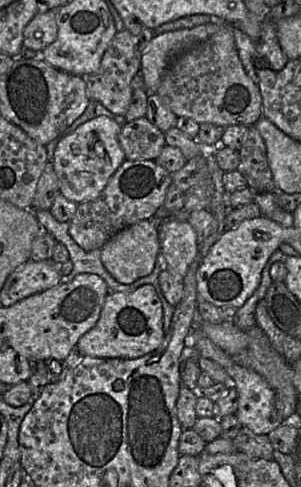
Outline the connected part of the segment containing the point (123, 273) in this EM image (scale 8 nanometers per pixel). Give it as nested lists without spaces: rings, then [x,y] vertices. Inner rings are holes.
[[[141,220],[121,230],[100,249],[101,262],[110,275],[121,284],[131,284],[148,276],[160,252],[159,228],[154,220]]]

